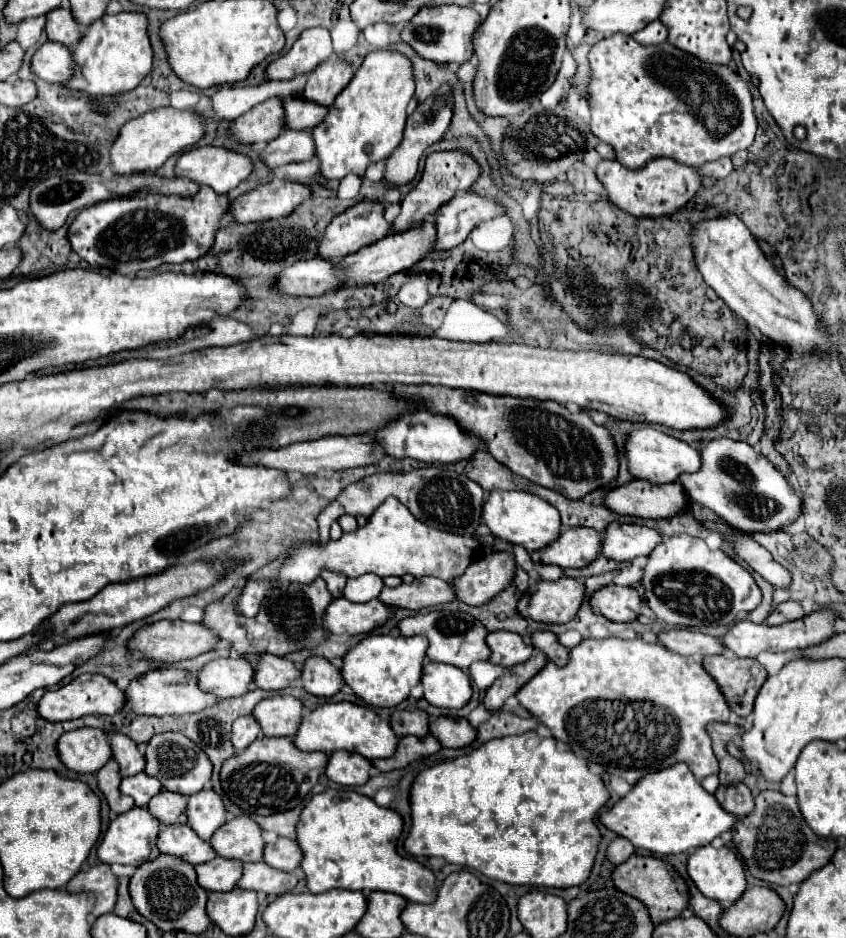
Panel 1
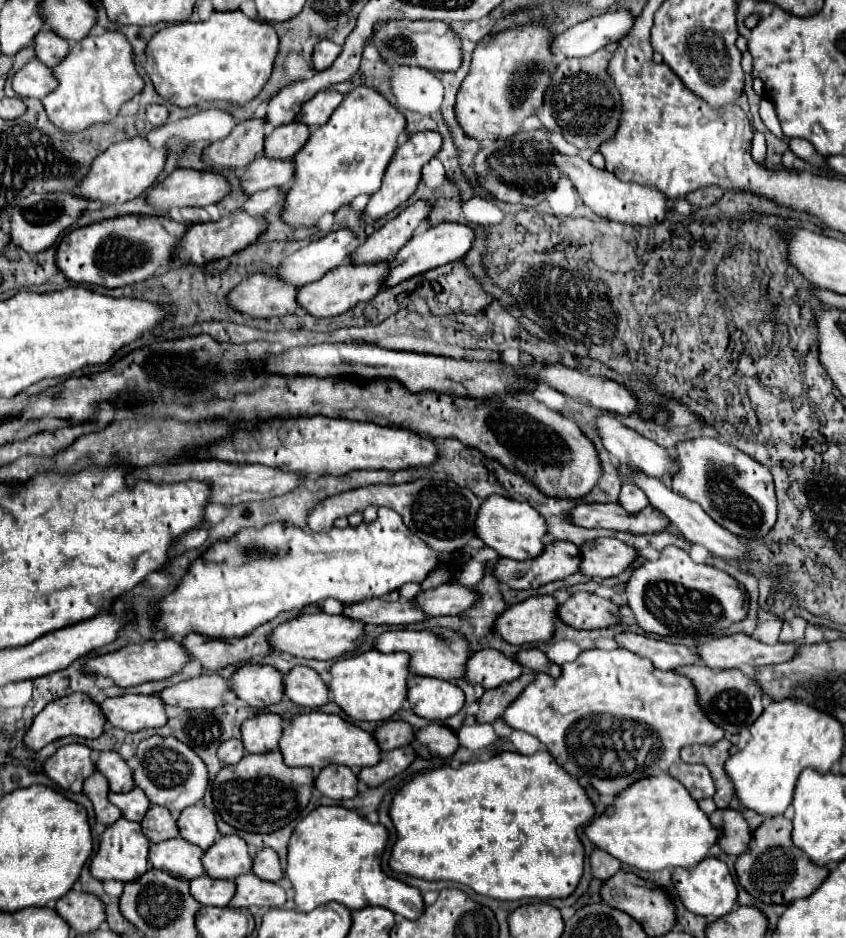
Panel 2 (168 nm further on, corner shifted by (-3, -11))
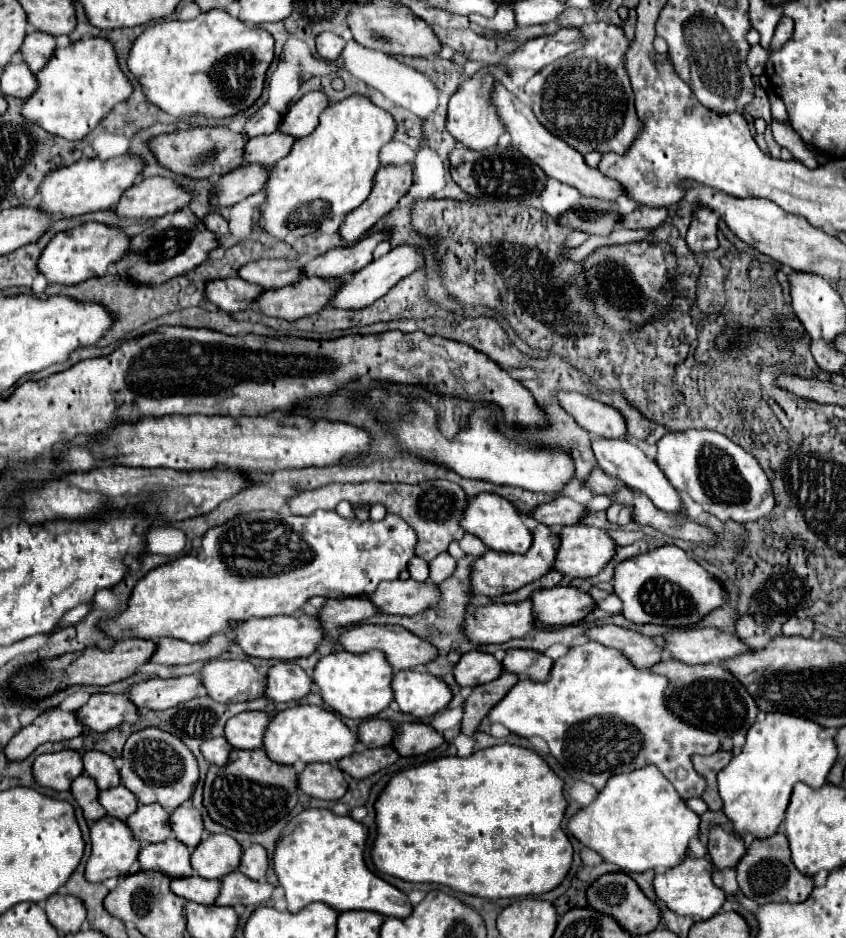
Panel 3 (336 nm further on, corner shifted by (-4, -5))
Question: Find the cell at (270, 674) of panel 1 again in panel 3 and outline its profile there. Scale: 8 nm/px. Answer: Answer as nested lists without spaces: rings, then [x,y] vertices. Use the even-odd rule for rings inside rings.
[[[210,660],[202,668],[202,686],[216,702],[246,702],[260,698],[266,678],[246,660]]]

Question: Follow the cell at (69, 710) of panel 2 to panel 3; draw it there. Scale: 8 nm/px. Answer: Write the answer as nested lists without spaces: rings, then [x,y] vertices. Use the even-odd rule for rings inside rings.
[[[62,710],[44,712],[30,726],[22,728],[6,744],[4,754],[8,754],[8,758],[12,762],[18,762],[18,760],[24,760],[26,756],[30,756],[44,742],[68,740],[74,736],[80,736],[82,732],[84,732],[84,728],[76,720],[74,712],[62,712]]]

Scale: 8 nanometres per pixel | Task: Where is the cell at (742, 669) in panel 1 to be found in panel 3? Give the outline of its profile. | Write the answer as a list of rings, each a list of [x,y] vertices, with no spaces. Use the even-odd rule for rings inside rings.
[[[662,658],[658,664],[650,668],[654,674],[662,674],[668,678],[668,688],[664,690],[664,698],[674,716],[680,716],[686,724],[702,728],[706,732],[718,736],[734,736],[738,732],[746,734],[754,724],[758,708],[746,688],[722,666],[722,664],[704,664],[704,666],[688,666],[674,658]]]

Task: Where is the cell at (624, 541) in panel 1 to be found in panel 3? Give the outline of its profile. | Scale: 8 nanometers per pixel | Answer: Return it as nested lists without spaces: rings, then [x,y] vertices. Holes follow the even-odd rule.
[[[570,524],[560,532],[560,550],[554,570],[570,578],[596,576],[614,556],[616,544],[600,528]]]

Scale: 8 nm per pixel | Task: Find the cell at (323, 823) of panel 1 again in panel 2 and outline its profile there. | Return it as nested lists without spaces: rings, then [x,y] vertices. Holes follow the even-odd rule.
[[[319,806],[309,812],[295,828],[285,874],[295,890],[295,904],[303,912],[311,912],[331,900],[351,910],[365,906],[383,906],[403,918],[415,920],[423,914],[425,902],[419,888],[391,878],[381,868],[381,856],[389,840],[387,828],[371,824],[365,816],[343,806]]]

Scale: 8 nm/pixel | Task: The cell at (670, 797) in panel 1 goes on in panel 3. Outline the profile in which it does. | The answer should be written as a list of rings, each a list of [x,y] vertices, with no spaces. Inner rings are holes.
[[[644,766],[628,774],[612,776],[596,800],[568,820],[570,834],[584,846],[616,864],[622,872],[666,870],[684,858],[690,838],[698,836],[700,816],[678,796],[656,766]]]

